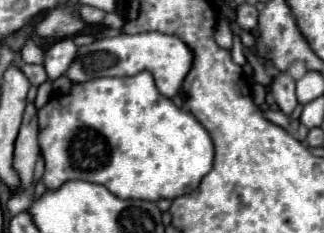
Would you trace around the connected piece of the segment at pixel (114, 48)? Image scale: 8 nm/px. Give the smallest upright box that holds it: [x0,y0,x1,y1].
[67,31,193,97]

